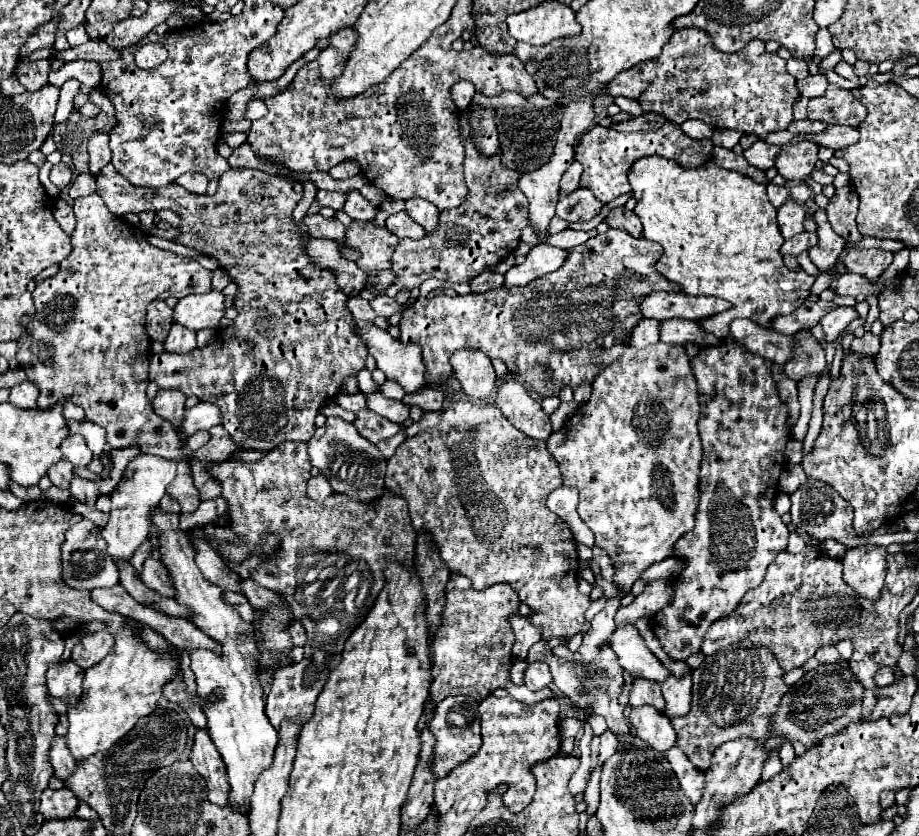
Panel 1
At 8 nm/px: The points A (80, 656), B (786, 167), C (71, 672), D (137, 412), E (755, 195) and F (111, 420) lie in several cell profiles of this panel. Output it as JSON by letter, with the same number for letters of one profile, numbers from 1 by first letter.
{"A":1,"B":2,"C":3,"D":4,"E":5,"F":4}

